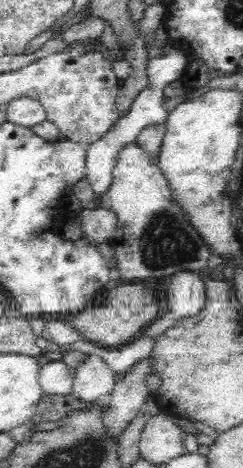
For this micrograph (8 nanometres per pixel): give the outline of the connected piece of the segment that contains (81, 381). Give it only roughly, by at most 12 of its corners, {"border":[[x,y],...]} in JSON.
{"border":[[100,357],[76,369],[70,394],[82,402],[106,398],[114,373]]}

